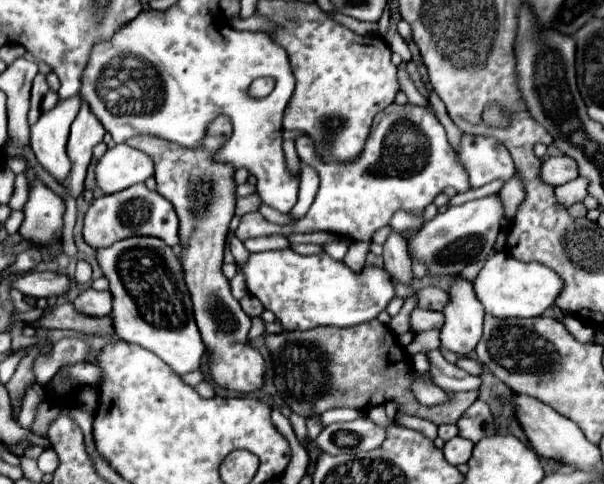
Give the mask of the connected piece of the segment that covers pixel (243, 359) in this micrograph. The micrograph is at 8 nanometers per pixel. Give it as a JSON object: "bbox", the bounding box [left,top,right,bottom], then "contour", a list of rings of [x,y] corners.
{"bbox":[126,117,266,393],"contour":[[[218,117],[208,125],[208,133],[204,137],[204,147],[200,149],[184,149],[176,143],[140,135],[132,137],[126,143],[134,149],[148,153],[156,163],[156,183],[158,193],[166,197],[180,219],[180,243],[182,243],[182,267],[186,275],[186,283],[194,301],[194,317],[210,355],[208,359],[208,375],[218,387],[250,393],[264,385],[266,377],[266,361],[258,349],[254,349],[248,341],[248,331],[252,327],[250,317],[242,311],[240,303],[232,297],[228,279],[222,275],[222,253],[226,245],[228,225],[234,217],[234,169],[230,165],[212,163],[212,151],[218,151],[232,135],[232,123],[228,117]]]}

